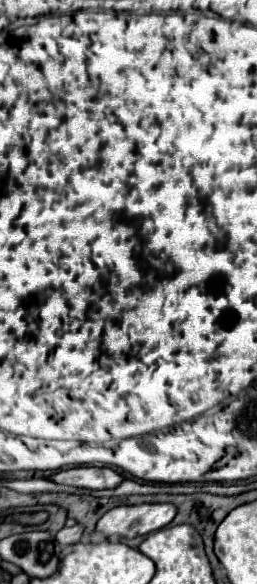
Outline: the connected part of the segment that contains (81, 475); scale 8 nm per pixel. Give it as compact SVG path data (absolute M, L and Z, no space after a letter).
M78 466L78 468L56 472L52 480L58 484L68 484L76 488L98 490L98 488L116 488L124 478L108 466Z

